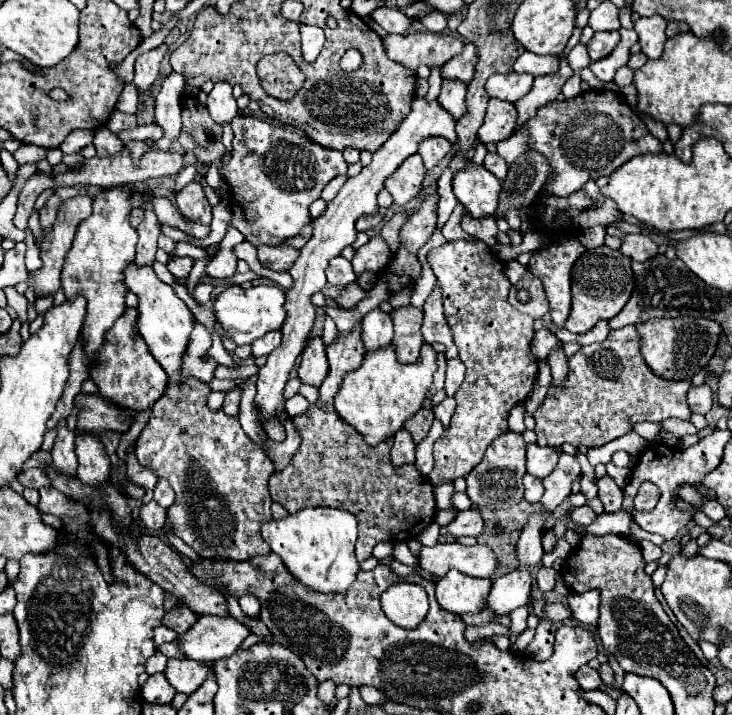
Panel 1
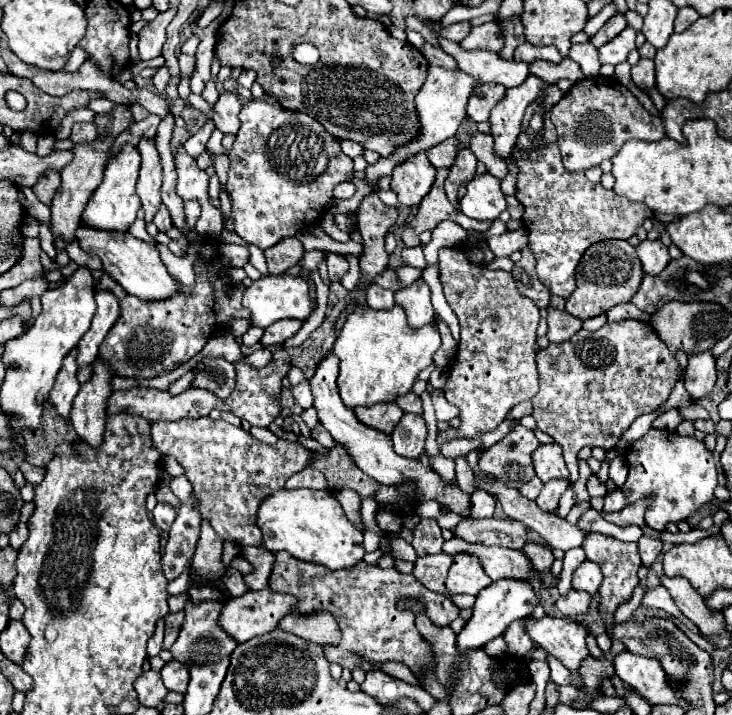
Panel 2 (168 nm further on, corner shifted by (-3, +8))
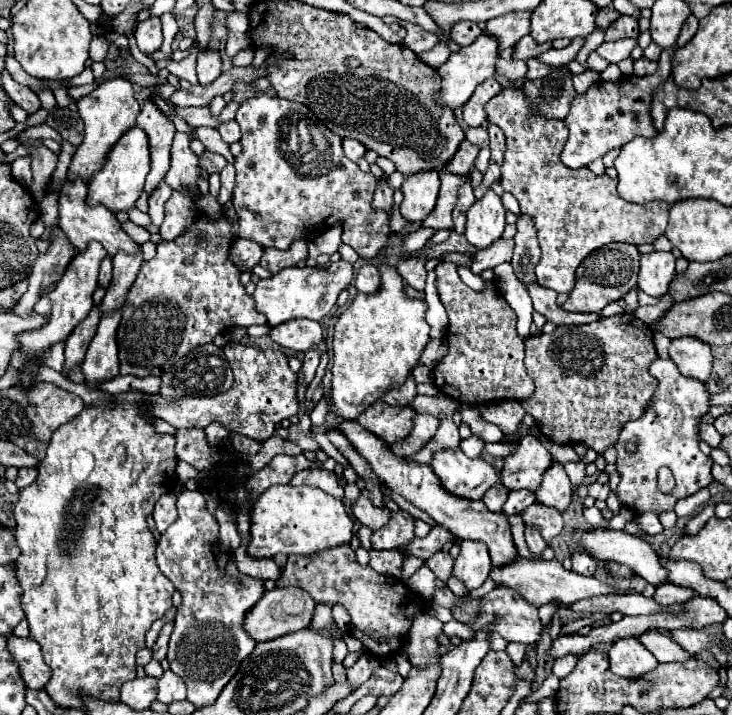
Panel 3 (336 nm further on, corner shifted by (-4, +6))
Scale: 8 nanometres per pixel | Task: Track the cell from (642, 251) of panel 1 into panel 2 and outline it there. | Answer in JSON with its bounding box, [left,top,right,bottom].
[636,240,670,274]

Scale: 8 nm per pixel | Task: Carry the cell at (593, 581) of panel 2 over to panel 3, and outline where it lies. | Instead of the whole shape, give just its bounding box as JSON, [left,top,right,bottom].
[571,550,595,576]

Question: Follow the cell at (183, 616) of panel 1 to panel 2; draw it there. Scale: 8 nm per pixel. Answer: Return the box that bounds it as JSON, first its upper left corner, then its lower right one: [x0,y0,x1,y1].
[162,610,184,648]

